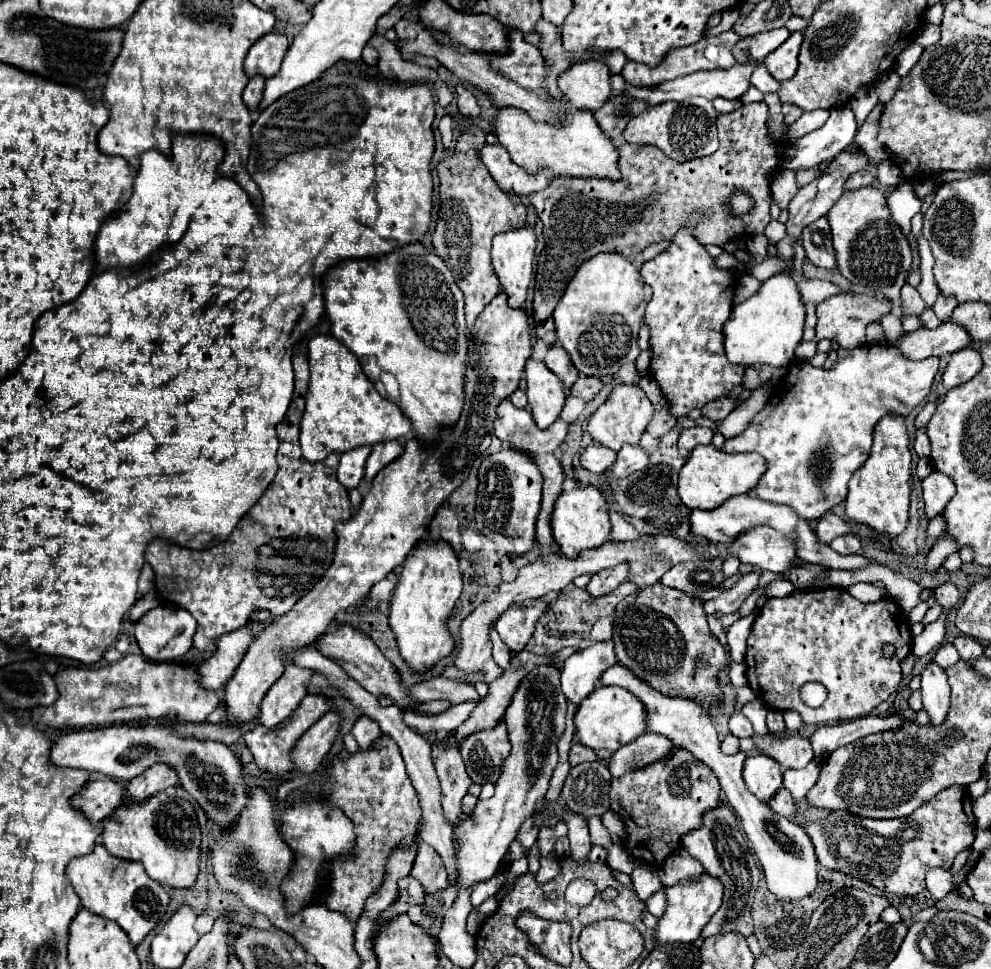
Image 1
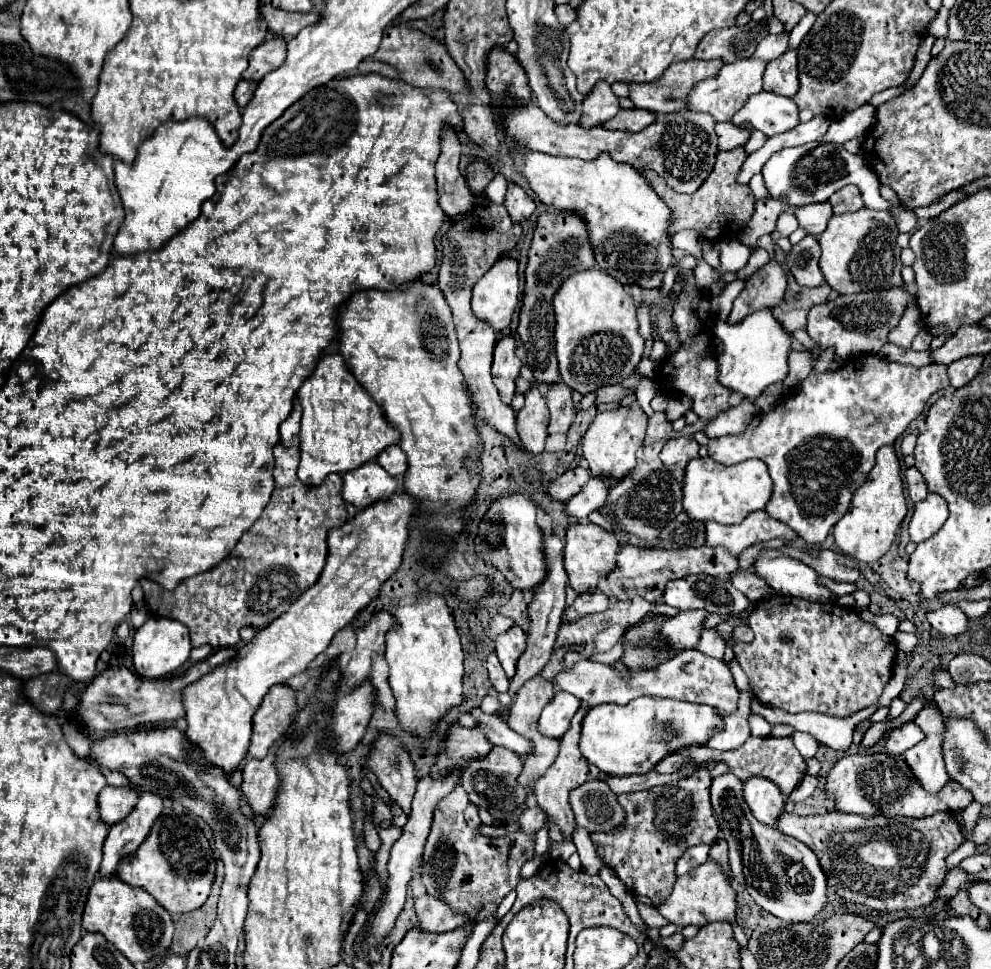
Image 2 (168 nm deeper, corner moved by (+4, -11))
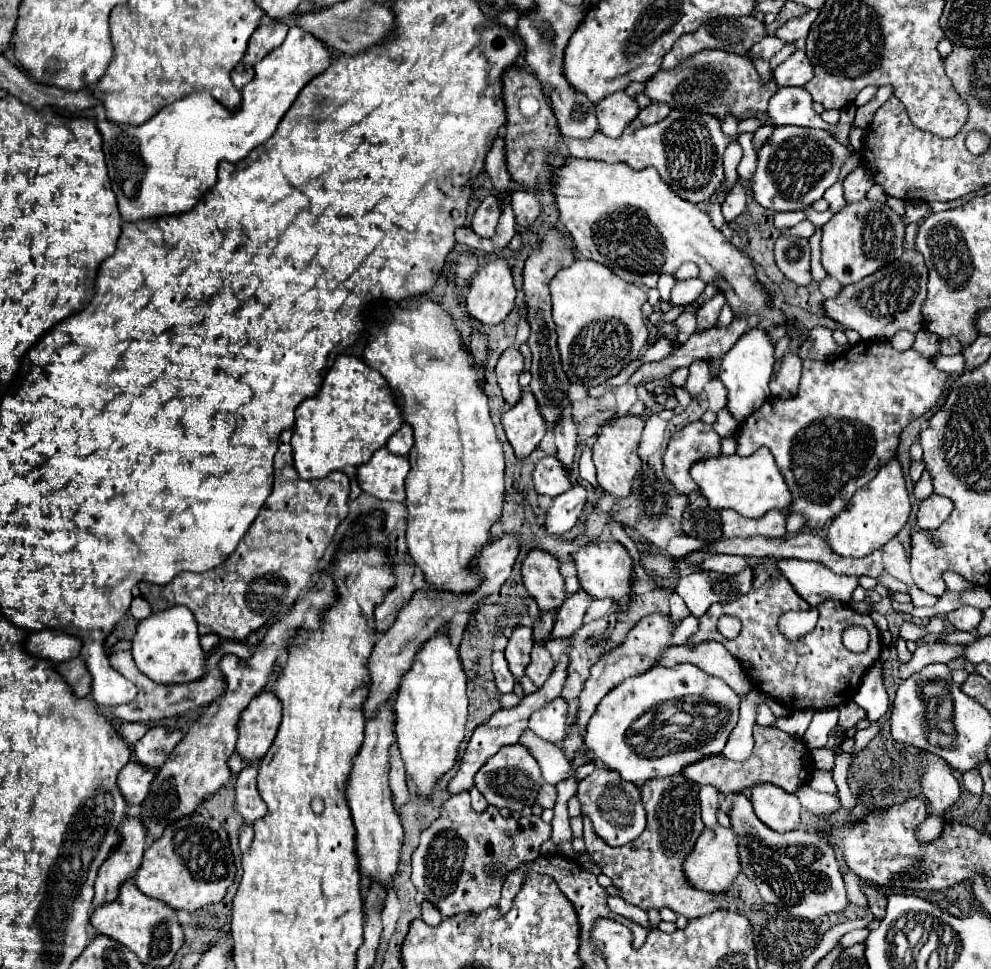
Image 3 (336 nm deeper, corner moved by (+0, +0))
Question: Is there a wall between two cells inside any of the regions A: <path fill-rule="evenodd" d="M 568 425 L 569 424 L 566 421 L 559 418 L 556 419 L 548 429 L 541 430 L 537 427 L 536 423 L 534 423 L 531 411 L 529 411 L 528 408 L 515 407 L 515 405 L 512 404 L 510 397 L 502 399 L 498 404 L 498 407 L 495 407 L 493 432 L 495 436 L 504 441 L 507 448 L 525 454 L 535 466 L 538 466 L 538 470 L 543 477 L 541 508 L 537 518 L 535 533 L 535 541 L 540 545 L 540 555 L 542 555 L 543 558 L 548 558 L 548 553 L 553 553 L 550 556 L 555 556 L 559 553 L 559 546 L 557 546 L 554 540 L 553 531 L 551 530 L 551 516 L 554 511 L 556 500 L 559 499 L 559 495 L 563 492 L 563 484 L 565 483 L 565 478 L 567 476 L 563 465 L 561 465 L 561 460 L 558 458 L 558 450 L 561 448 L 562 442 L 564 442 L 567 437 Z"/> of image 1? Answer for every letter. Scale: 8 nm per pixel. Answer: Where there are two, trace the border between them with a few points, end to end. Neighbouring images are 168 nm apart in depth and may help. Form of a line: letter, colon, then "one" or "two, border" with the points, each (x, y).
A: one

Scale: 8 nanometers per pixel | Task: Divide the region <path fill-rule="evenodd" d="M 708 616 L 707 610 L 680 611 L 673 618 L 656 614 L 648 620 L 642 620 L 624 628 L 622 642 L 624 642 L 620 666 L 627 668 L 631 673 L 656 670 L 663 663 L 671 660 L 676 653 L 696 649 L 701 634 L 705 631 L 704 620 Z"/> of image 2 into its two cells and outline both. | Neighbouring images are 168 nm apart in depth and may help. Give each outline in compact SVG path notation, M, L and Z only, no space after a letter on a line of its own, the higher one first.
M707 610L680 611L670 620L664 621L662 635L669 639L671 646L678 652L696 649L701 634L705 631L702 627L706 616Z
M656 614L648 620L624 628L622 635L624 654L618 664L631 673L637 673L656 670L671 660L678 651L661 632L664 621L670 618L664 614Z

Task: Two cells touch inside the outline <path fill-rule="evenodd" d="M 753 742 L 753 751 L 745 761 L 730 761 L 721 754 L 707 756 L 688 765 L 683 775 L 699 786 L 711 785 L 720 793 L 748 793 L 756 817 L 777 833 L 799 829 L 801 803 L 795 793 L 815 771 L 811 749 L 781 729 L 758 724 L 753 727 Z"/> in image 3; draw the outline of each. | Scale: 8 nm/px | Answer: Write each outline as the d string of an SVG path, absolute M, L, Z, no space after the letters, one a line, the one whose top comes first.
M756 724L753 727L753 742L753 751L745 761L730 761L721 754L707 756L707 759L688 765L683 775L699 786L711 785L724 794L750 793L752 787L762 783L771 783L787 793L796 793L796 790L805 785L815 771L811 749L806 747L804 741L788 735L781 729L761 727Z
M762 783L752 787L748 796L756 817L773 831L787 833L799 829L801 803L795 793Z

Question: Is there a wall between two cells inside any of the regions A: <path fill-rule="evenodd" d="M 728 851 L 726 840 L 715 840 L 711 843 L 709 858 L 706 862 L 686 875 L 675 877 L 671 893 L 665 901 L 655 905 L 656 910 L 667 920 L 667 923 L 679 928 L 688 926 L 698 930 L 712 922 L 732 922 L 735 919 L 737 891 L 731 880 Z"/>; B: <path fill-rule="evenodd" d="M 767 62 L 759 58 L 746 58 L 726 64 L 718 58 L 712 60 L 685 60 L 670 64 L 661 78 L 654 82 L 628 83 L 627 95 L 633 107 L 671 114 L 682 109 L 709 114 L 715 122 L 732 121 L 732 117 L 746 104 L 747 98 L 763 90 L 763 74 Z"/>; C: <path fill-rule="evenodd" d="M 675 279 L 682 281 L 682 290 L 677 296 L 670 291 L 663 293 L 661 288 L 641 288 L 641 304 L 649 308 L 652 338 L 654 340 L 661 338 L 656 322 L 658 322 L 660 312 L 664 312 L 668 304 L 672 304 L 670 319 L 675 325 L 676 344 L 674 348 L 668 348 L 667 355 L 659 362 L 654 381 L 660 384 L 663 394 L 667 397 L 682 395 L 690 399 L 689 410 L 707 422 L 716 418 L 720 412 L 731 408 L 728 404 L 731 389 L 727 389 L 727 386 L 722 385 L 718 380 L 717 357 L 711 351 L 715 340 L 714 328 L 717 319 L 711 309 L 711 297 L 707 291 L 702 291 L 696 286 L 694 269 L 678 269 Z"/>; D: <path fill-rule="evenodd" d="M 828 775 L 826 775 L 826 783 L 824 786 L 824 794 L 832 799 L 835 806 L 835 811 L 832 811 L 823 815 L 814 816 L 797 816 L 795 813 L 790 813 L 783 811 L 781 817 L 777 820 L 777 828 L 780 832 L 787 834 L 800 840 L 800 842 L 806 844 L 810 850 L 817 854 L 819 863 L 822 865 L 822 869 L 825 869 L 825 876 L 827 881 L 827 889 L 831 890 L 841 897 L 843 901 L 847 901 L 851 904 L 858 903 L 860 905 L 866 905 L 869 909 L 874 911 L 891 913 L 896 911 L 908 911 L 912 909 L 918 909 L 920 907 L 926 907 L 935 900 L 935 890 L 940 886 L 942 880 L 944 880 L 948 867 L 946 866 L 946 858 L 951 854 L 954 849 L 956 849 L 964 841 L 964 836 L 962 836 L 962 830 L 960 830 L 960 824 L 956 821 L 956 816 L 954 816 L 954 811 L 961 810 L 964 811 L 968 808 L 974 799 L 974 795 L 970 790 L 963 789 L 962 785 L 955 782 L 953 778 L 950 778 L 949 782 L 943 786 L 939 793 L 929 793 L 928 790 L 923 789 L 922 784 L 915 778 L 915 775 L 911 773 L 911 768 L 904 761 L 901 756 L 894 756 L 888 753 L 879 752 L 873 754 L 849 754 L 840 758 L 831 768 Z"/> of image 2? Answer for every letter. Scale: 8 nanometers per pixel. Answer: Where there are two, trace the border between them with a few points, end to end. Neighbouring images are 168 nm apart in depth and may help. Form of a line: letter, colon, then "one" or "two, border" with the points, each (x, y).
A: two, border (709, 858), (717, 864), (730, 880)
B: two, border (725, 63), (715, 74), (702, 78), (689, 91), (685, 98), (685, 106), (687, 108)
C: one
D: two, border (835, 811), (888, 818), (895, 815), (919, 818), (940, 810), (953, 811)

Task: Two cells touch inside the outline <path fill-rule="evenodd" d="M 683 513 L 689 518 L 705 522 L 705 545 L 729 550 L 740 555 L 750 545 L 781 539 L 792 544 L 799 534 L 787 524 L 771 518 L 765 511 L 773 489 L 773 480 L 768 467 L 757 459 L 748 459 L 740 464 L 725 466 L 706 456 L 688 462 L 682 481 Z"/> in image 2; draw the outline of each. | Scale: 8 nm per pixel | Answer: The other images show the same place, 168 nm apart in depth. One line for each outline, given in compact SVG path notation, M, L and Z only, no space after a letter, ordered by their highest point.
M706 456L688 462L682 481L683 513L697 521L713 521L719 524L740 524L747 514L765 510L773 489L773 480L768 467L757 459L748 459L740 464L725 466Z
M765 510L747 514L740 524L724 525L705 522L705 545L729 550L729 554L740 555L750 545L781 539L792 544L799 534L787 524L771 518Z

